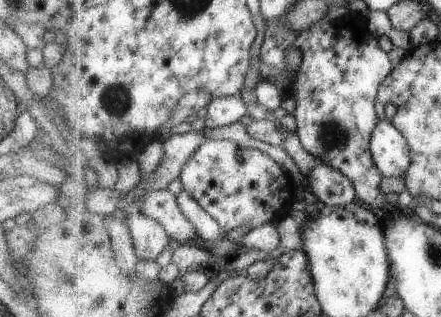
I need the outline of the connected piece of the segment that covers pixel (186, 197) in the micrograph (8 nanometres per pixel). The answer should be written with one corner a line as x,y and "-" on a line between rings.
185,189
178,195
178,205
186,213
186,217
190,217
190,221
198,227
202,239
222,241
228,235
228,229
224,229

